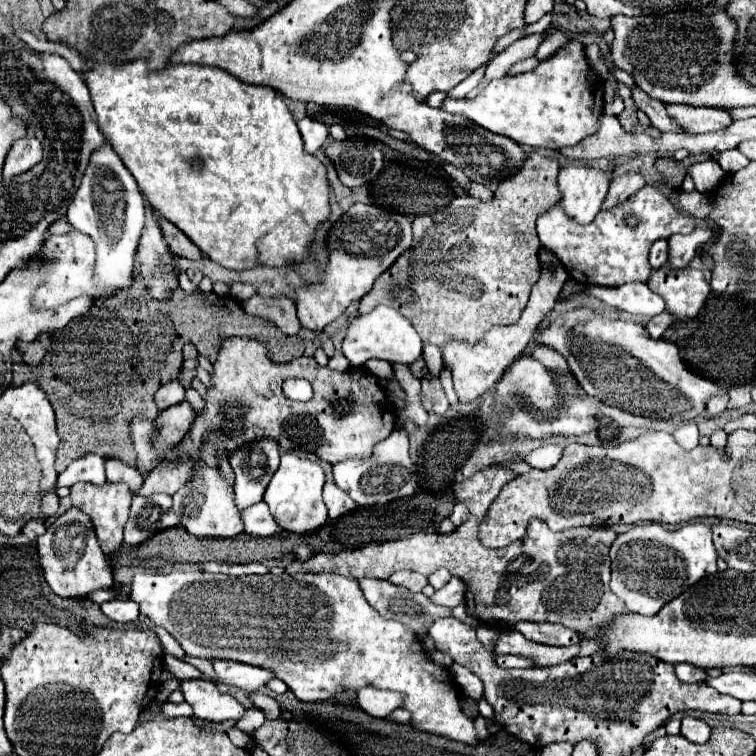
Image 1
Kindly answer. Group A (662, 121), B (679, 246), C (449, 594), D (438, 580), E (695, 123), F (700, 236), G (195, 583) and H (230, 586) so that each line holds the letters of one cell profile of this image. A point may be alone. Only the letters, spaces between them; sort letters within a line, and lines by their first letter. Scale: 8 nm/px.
A
B F
C
D
E
G H

